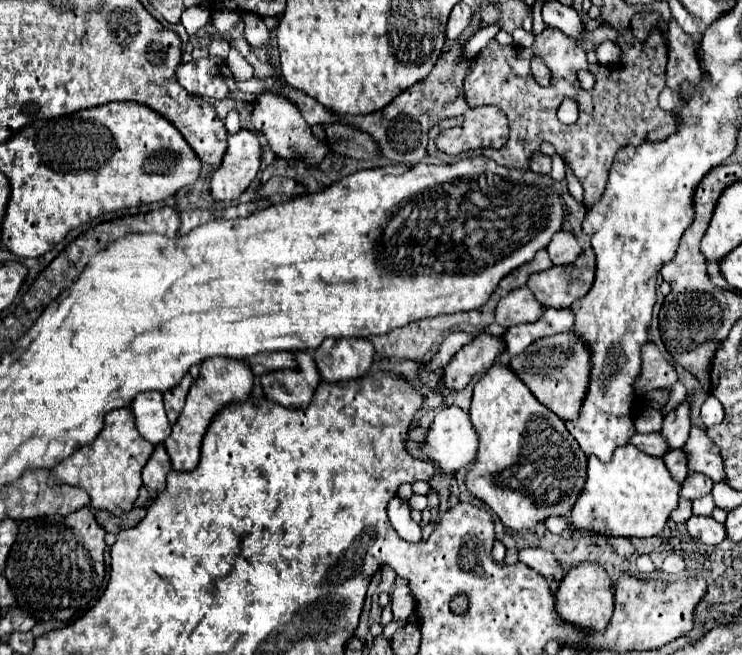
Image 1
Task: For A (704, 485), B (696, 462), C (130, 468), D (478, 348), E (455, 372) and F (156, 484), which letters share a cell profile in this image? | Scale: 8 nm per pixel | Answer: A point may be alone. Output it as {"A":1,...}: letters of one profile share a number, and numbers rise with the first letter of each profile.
{"A":1,"B":2,"C":3,"D":4,"E":4,"F":5}

